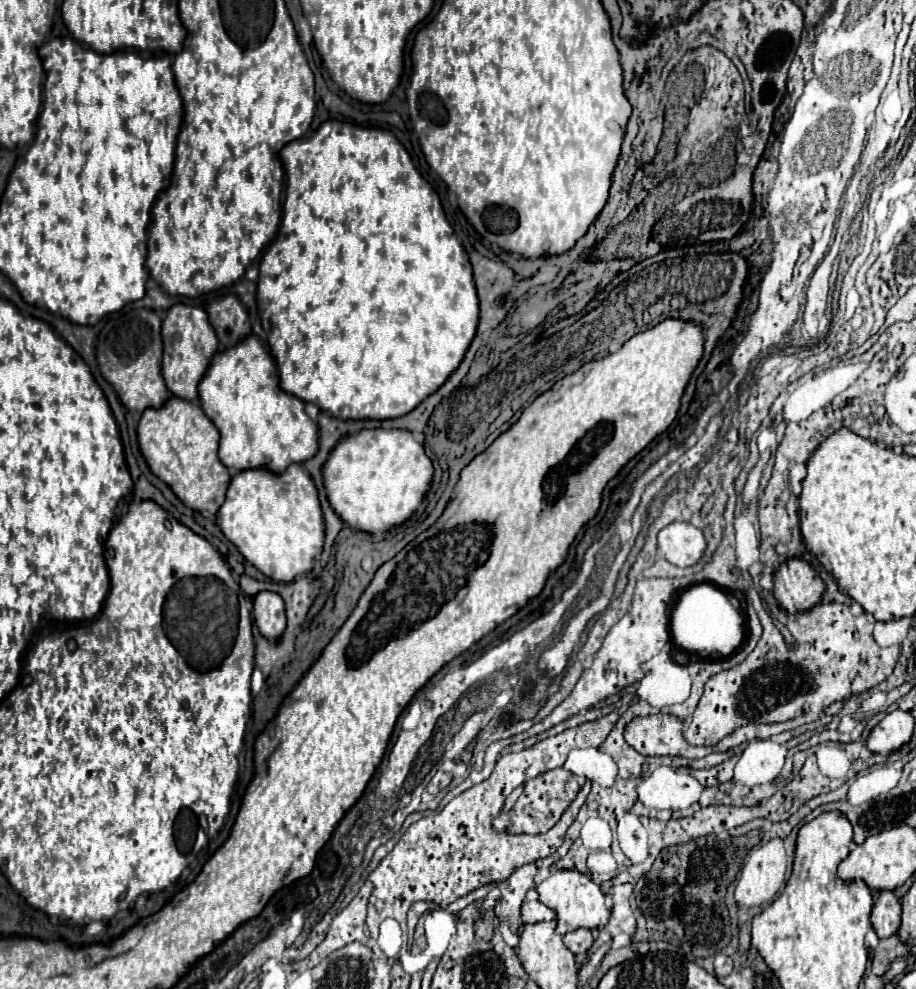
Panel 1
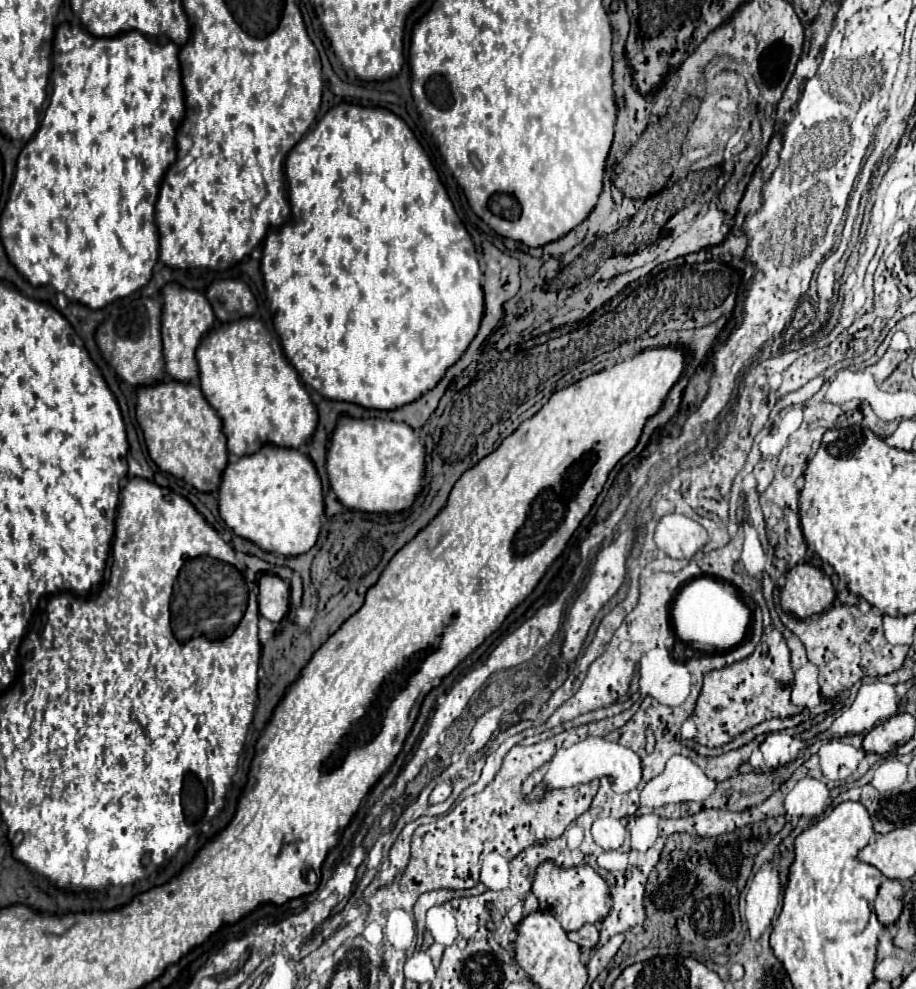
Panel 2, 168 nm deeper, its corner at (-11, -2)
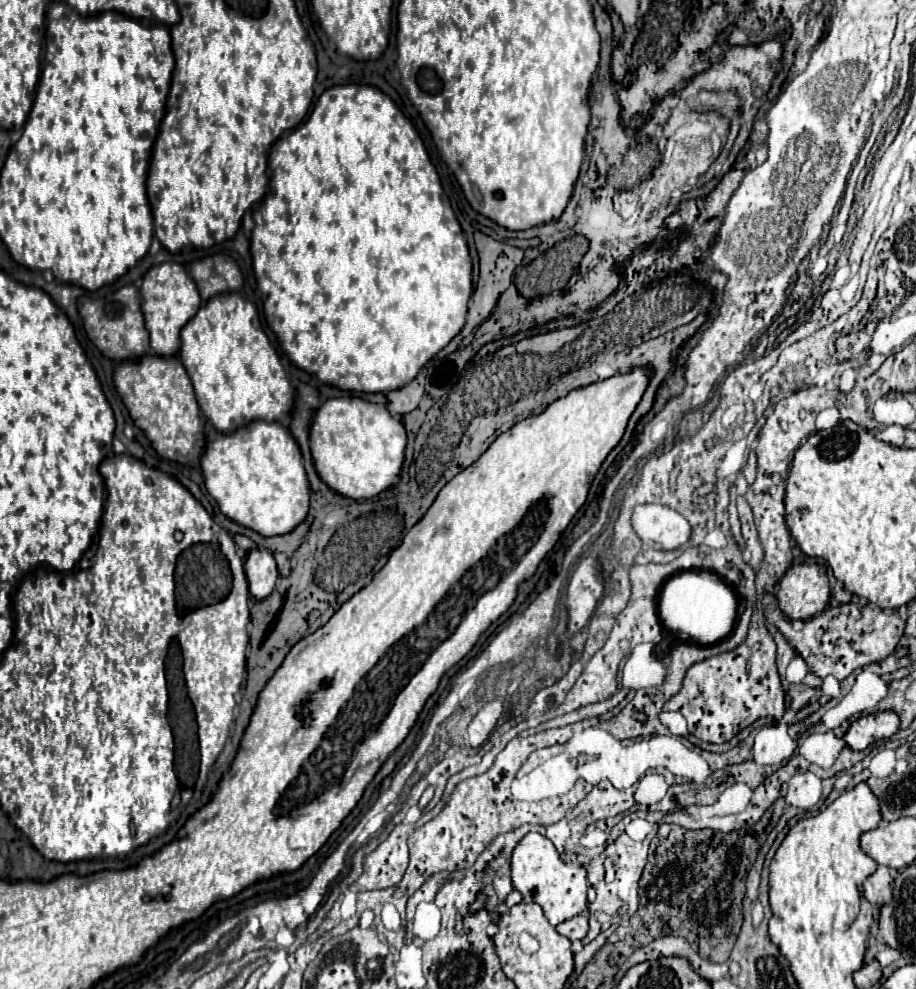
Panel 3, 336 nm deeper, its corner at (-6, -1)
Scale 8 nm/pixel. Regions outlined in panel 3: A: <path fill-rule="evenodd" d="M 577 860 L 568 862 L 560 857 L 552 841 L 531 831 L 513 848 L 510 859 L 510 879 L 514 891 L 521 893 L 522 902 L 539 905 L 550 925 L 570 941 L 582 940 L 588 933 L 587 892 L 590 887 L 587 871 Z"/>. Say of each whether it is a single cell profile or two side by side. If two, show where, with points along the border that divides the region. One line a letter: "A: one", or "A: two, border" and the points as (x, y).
A: two, border (586, 914), (576, 914), (566, 920), (562, 920), (555, 926)

